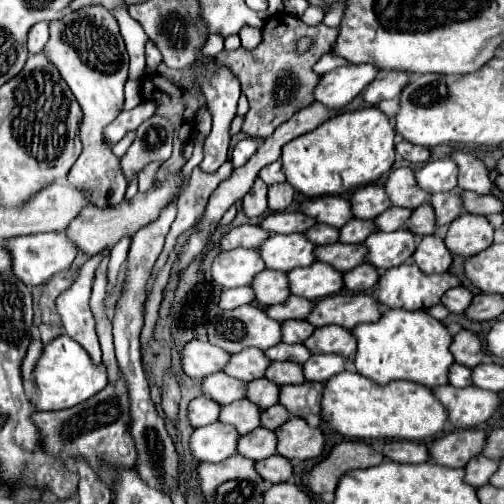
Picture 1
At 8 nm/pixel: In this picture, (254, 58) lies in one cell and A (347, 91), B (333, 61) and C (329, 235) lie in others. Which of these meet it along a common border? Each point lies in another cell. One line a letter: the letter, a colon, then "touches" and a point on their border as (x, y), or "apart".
A: touches (314, 88)
B: touches (316, 62)
C: apart

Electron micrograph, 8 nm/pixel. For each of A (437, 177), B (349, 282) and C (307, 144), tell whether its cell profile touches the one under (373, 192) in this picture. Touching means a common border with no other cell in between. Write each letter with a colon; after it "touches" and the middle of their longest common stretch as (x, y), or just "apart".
A: apart
B: apart
C: touches (362, 186)

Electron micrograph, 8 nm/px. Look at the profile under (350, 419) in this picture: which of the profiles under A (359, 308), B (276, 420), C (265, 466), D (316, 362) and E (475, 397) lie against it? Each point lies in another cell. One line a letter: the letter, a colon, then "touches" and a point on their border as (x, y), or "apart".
A: apart
B: apart
C: apart
D: touches (334, 374)
E: touches (442, 406)

